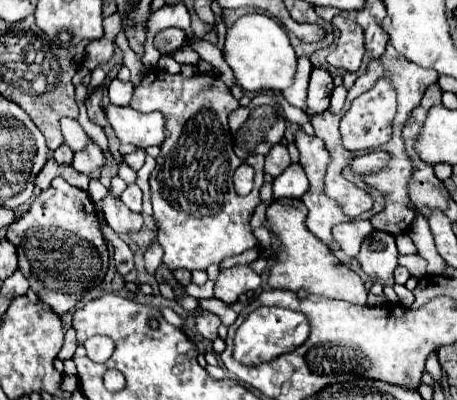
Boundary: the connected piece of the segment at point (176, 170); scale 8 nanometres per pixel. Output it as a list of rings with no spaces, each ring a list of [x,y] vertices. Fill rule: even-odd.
[[[151,68],[145,74],[141,86],[135,88],[131,108],[139,112],[159,110],[165,116],[165,140],[157,156],[157,166],[149,178],[153,212],[155,220],[159,222],[157,240],[163,248],[163,264],[167,264],[169,270],[207,270],[211,264],[219,264],[223,258],[241,254],[247,248],[255,248],[257,238],[249,228],[249,220],[255,206],[261,204],[259,188],[264,183],[265,158],[260,154],[251,154],[249,158],[241,160],[233,152],[233,138],[227,126],[227,116],[239,108],[239,102],[233,98],[231,90],[217,76],[195,74],[191,78],[185,78],[181,74],[167,74]],[[243,162],[247,162],[255,170],[255,186],[249,196],[239,196],[233,186],[233,172]]]

